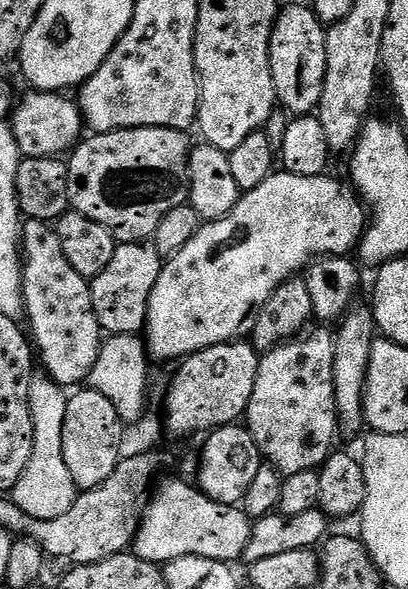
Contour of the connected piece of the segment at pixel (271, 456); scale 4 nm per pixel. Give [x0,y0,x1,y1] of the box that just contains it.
[246,328,338,475]

